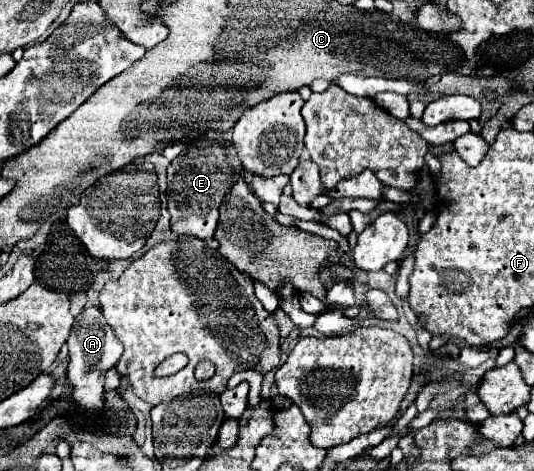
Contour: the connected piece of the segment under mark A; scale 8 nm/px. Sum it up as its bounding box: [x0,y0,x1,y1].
[66,307,122,413]

